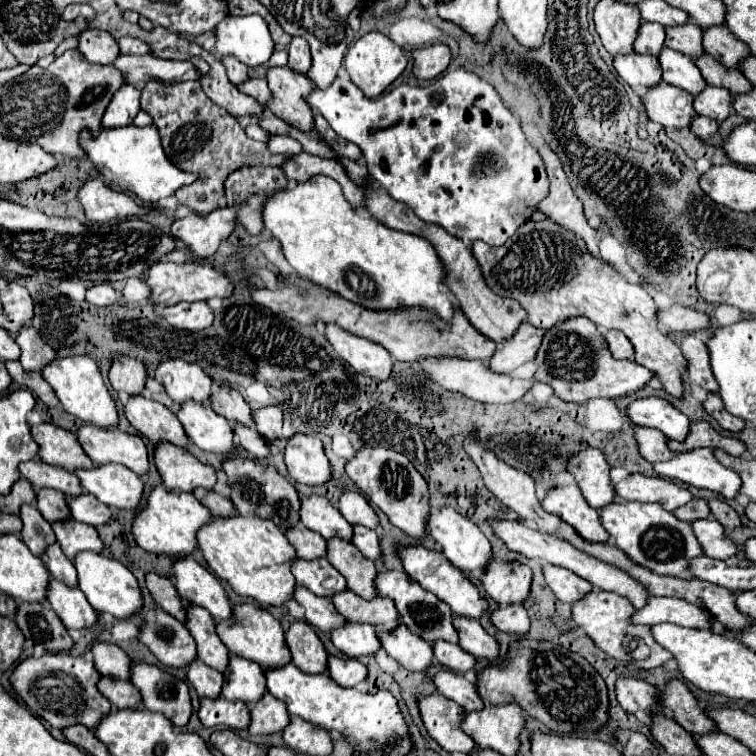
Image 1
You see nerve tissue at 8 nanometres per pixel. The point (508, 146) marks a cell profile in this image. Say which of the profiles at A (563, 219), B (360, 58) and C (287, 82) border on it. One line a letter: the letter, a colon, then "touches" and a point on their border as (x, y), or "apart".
A: touches (546, 174)
B: touches (362, 91)
C: touches (309, 102)

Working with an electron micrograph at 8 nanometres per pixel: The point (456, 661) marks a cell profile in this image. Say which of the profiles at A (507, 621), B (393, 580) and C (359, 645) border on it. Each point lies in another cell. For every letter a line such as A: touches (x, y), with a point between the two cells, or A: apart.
A: apart
B: touches (447, 641)
C: apart

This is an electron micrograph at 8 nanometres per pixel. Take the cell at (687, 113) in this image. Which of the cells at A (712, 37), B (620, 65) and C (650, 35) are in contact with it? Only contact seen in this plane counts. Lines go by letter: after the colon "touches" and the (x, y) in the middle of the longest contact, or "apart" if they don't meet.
A: apart
B: touches (651, 88)
C: apart

